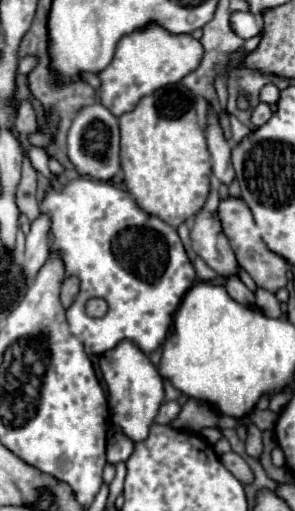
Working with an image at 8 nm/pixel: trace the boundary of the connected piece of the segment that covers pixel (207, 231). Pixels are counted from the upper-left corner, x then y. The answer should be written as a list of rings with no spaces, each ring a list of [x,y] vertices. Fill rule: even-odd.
[[[212,188],[204,208],[196,214],[194,226],[190,230],[192,250],[220,276],[236,274],[236,258],[228,244],[228,238],[222,230],[222,222],[218,218],[220,196],[218,190]]]

